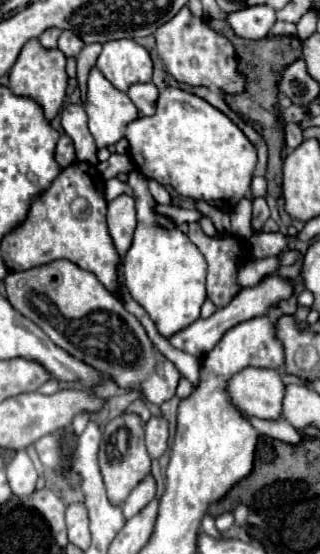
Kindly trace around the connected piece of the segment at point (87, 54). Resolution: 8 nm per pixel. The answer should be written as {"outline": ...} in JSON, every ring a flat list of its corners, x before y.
{"outline":[[92,43,85,45,77,61,77,81,79,82,79,89,81,91,81,103,85,105,87,95,87,80,90,70,96,64,96,60,103,49,103,45,100,43]]}

